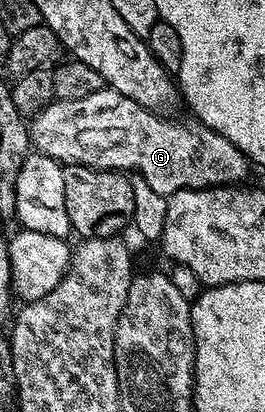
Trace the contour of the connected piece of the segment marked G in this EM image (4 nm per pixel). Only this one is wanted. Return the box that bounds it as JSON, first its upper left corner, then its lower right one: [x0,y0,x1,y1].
[29,88,249,196]

